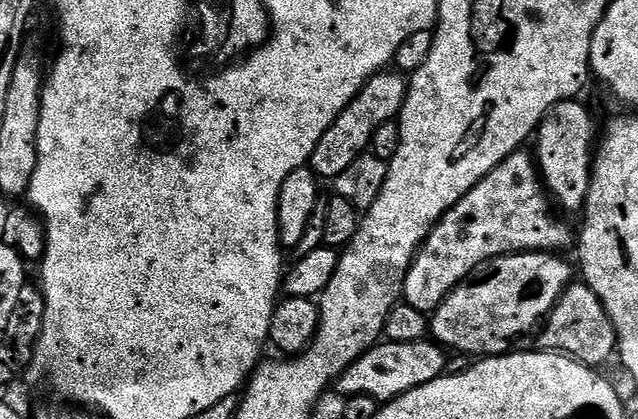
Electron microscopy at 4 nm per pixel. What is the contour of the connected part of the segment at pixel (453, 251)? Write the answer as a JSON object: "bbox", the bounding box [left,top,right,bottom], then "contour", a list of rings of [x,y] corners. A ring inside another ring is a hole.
{"bbox":[403,150,573,314],"contour":[[[521,150],[510,154],[436,223],[408,268],[403,303],[414,306],[414,310],[419,312],[431,314],[452,289],[490,260],[512,256],[516,252],[560,254],[565,251],[563,248],[571,244],[573,247],[573,229],[571,232],[559,220],[561,217],[554,211],[538,179],[538,165],[526,153]]]}

